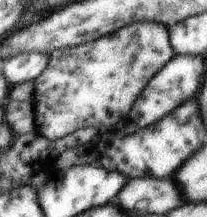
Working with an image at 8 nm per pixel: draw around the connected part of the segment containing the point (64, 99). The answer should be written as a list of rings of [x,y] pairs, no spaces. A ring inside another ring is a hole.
[[[153,20],[136,21],[93,42],[52,52],[47,68],[34,80],[35,130],[49,140],[87,127],[115,130],[147,83],[174,54],[168,28]]]

